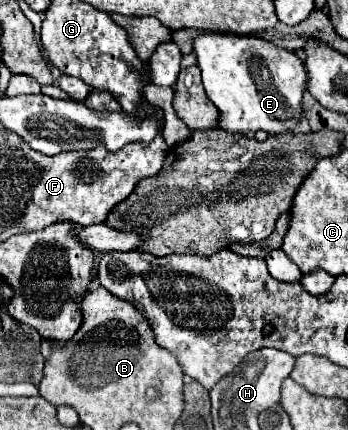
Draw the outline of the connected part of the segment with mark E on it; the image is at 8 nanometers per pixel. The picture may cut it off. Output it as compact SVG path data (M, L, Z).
M227 33L199 35L195 39L195 53L199 59L199 69L203 73L203 87L207 91L207 97L219 109L219 119L217 119L219 129L233 135L237 133L253 135L257 131L279 135L279 133L289 133L299 125L303 117L301 99L303 93L307 91L307 71L299 55L259 37L247 37L247 35L243 37L243 35L227 35Z

